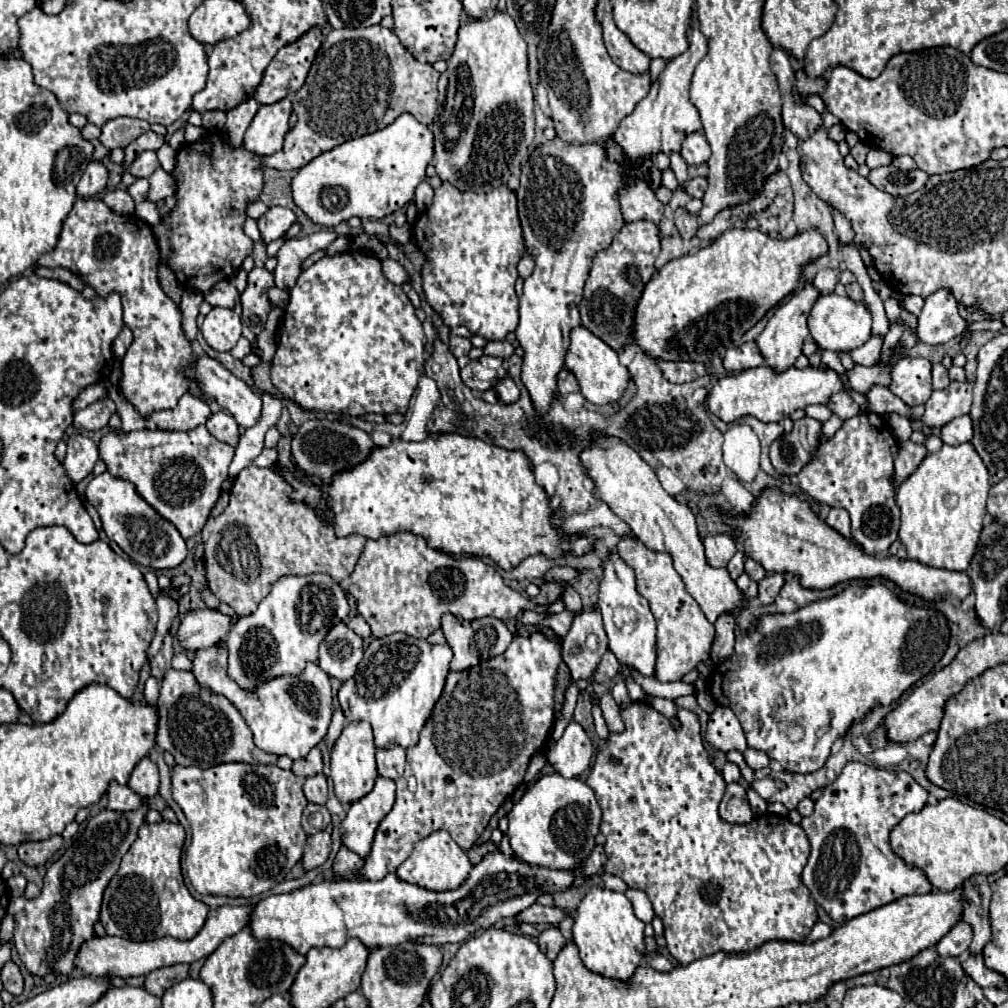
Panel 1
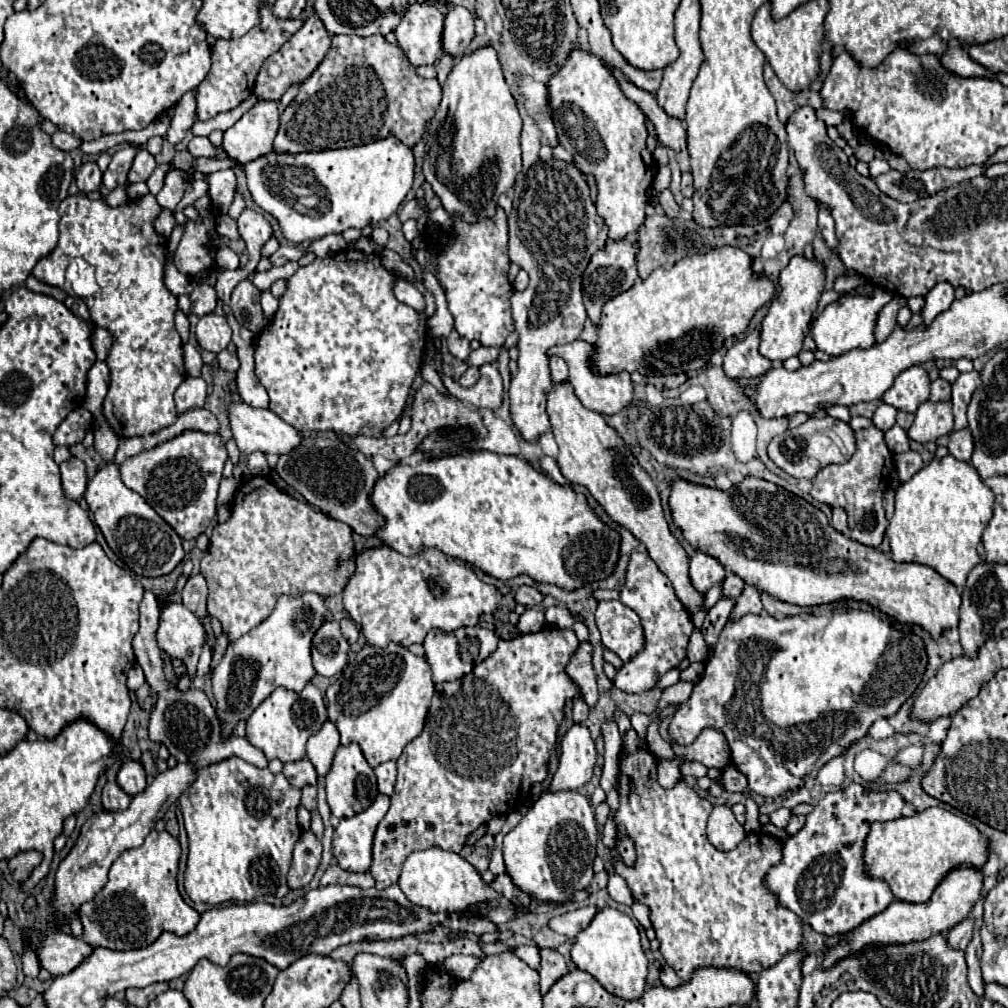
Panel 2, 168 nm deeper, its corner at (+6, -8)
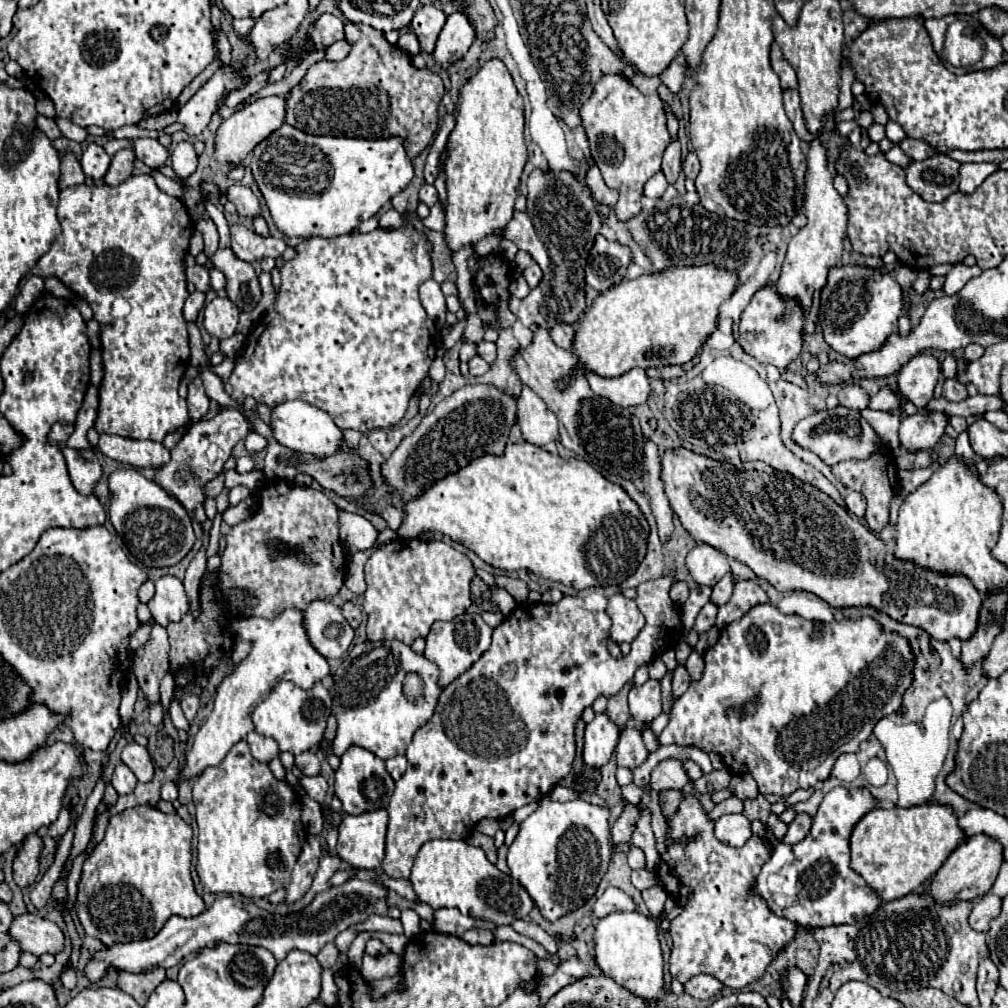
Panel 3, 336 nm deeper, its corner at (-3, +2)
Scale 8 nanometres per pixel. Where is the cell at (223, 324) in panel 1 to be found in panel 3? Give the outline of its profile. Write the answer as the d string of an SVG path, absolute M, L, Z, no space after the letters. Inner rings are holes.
M214 298L204 308L204 328L210 336L230 338L238 326L238 308L228 298Z

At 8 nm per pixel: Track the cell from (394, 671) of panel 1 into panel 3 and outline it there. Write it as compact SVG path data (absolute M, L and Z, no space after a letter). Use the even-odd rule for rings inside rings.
M402 642L354 644L332 676L332 712L338 718L336 736L332 740L334 754L340 758L350 746L362 746L382 760L406 754L414 732L424 726L434 714L440 696L438 674L440 670L438 666L434 666L434 662L412 652L412 648ZM408 672L418 672L424 678L422 704L412 704L402 694L404 674Z

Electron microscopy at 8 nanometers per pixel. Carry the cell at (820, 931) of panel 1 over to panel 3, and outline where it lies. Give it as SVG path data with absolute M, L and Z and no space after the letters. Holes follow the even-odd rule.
M790 968L782 980L782 986L784 986L786 996L792 1002L792 1006L798 1006L802 1002L802 994L806 988L806 976L798 968Z

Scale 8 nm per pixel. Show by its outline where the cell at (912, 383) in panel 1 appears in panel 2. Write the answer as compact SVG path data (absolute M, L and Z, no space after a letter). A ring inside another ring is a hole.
M911 366L895 378L895 384L883 394L881 400L897 410L915 414L919 404L929 400L929 384L931 380L927 372L921 366Z

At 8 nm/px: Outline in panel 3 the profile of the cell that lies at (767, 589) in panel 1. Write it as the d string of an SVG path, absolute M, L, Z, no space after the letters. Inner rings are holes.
M740 580L734 584L734 594L730 598L728 604L718 608L716 614L716 628L724 628L730 622L736 622L738 618L742 618L750 608L768 602L766 592L758 586L758 582L754 580Z

